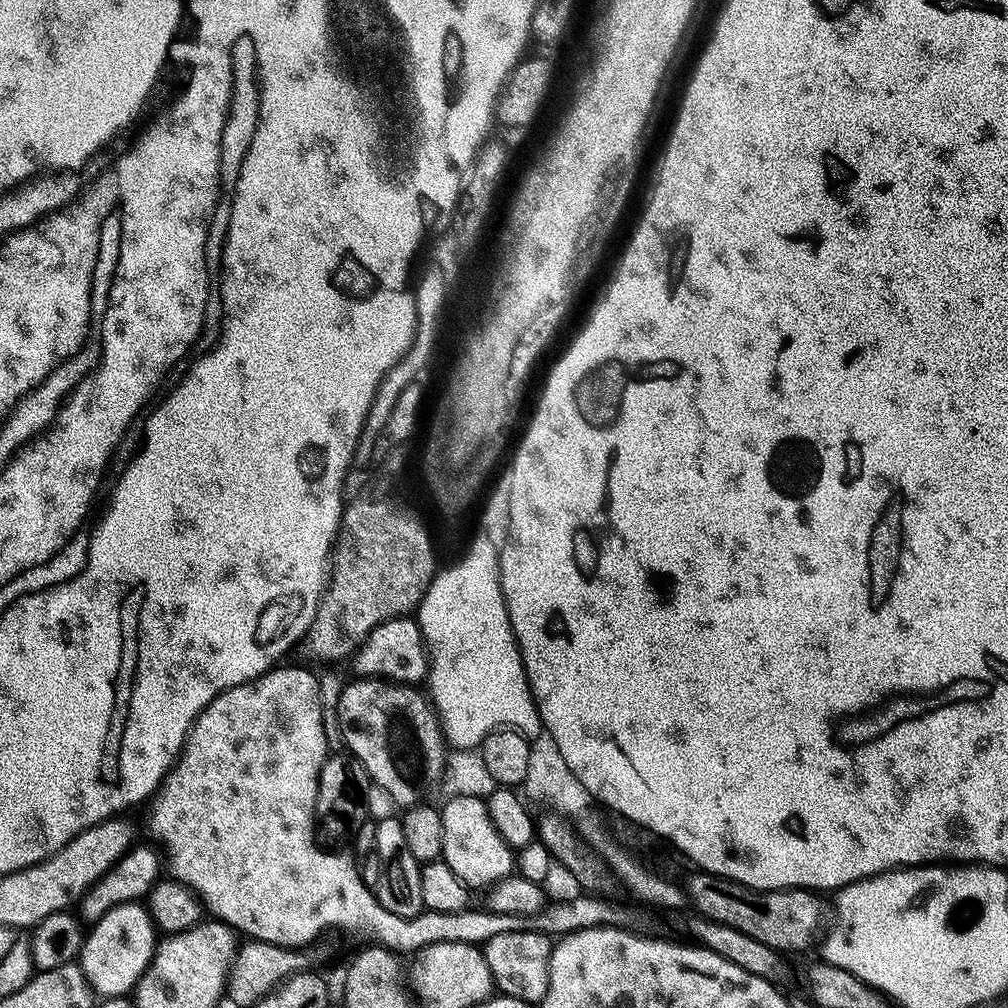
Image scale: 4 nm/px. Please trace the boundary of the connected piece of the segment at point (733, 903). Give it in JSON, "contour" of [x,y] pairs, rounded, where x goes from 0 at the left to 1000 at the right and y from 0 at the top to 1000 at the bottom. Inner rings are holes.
{"contour":[[[693,863],[688,866],[681,876],[681,886],[686,900],[690,900],[688,902],[693,908],[716,915],[728,923],[736,923],[736,927],[752,931],[752,935],[775,946],[798,944],[809,933],[811,936],[815,925],[813,916],[817,913],[817,897],[810,890],[813,888],[809,884],[801,881],[769,881],[767,885],[755,885]]]}

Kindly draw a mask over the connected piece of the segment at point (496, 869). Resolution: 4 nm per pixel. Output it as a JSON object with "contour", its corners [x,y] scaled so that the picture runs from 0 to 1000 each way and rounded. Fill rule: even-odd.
{"contour":[[[451,790],[438,798],[438,850],[465,882],[483,882],[510,861],[510,845],[496,830],[484,807],[483,797],[474,791]]]}

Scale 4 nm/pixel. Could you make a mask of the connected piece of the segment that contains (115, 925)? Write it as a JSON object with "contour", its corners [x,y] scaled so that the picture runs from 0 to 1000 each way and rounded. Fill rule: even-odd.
{"contour":[[[142,896],[118,897],[106,905],[100,913],[90,918],[89,924],[83,930],[83,938],[79,939],[77,955],[87,971],[92,985],[103,988],[119,988],[122,984],[130,985],[139,967],[147,961],[151,946],[155,943],[157,936],[157,922],[151,916],[151,909]]]}

